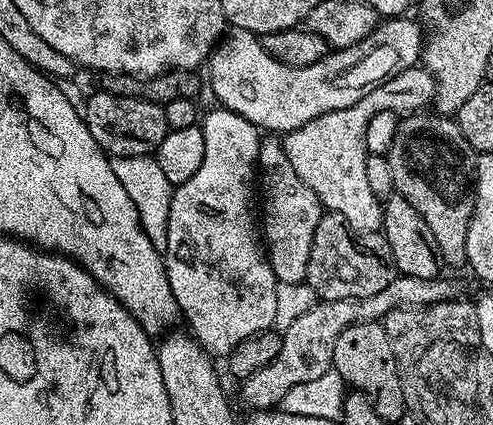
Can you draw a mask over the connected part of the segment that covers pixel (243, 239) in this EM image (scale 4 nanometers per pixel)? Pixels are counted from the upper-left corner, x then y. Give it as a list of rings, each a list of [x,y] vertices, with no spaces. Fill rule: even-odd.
[[[224,108],[216,109],[211,111],[206,118],[204,115],[199,122],[203,132],[203,164],[199,164],[199,172],[195,172],[195,176],[191,176],[191,180],[187,180],[173,191],[171,212],[167,220],[167,248],[163,251],[163,257],[165,269],[169,272],[169,281],[173,284],[173,295],[177,301],[177,307],[180,308],[184,321],[193,322],[193,327],[191,327],[193,337],[201,343],[201,347],[209,351],[210,355],[227,356],[240,342],[247,340],[247,336],[257,334],[260,330],[267,330],[273,326],[278,280],[263,249],[263,238],[259,233],[259,218],[255,213],[255,167],[259,148],[263,141],[262,135],[259,133],[258,127],[252,126],[243,116]]]

